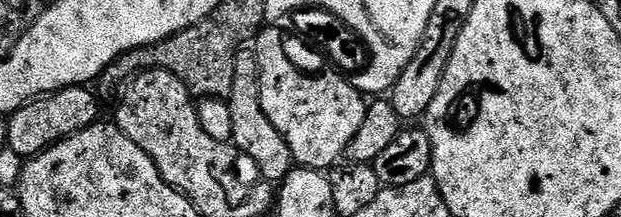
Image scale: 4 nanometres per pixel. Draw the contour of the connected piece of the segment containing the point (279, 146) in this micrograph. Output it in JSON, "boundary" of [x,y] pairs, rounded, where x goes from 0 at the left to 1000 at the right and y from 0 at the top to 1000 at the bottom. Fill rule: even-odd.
{"boundary":[[[388,226],[386,244],[380,253],[377,406],[364,465],[370,498],[370,535],[377,548],[374,654],[378,687],[391,724],[395,710],[419,779],[417,816],[424,834],[433,848],[451,848],[473,770],[470,705],[467,664],[461,664],[454,608],[448,608],[448,590],[441,590],[441,571],[435,571],[428,516],[422,516],[419,318],[412,290],[412,253],[404,226]]]}

